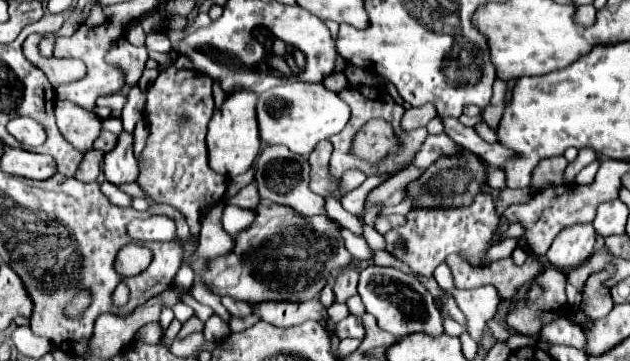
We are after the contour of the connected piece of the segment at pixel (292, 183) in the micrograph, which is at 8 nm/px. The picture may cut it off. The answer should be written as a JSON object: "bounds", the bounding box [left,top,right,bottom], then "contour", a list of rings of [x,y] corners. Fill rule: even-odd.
{"bounds":[255,145,325,217],"contour":[[[283,145],[265,147],[263,151],[269,151],[269,153],[259,153],[257,173],[255,173],[255,181],[257,181],[257,187],[259,187],[261,199],[269,199],[269,201],[275,201],[275,203],[281,203],[281,205],[289,205],[299,215],[305,215],[305,217],[325,215],[323,197],[315,195],[309,189],[309,161],[303,155],[291,153]]]}

